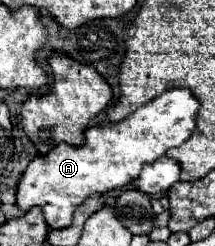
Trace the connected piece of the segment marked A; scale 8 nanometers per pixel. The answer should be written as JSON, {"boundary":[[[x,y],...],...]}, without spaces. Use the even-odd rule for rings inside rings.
{"boundary":[[[172,88],[160,96],[156,96],[154,100],[146,102],[144,106],[140,106],[136,112],[132,112],[128,118],[124,118],[122,122],[116,124],[102,124],[102,126],[92,126],[88,128],[86,134],[86,144],[84,146],[66,146],[64,142],[58,144],[54,150],[50,150],[44,156],[36,156],[28,168],[24,170],[24,174],[18,180],[18,188],[16,188],[16,206],[22,212],[28,212],[30,208],[38,206],[42,208],[42,214],[46,218],[46,224],[52,230],[62,230],[66,226],[70,226],[72,222],[72,214],[76,210],[78,204],[82,204],[86,198],[96,196],[96,194],[106,194],[114,188],[126,186],[128,182],[136,180],[142,166],[150,164],[154,160],[158,160],[160,156],[166,154],[166,150],[180,146],[182,142],[186,142],[190,138],[190,132],[196,126],[196,114],[198,112],[198,100],[186,90],[186,88]]]}

